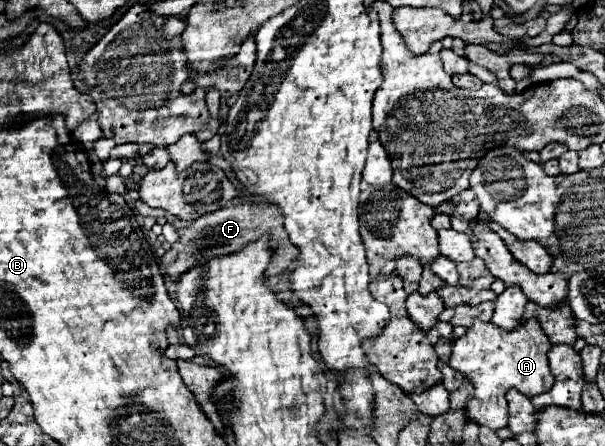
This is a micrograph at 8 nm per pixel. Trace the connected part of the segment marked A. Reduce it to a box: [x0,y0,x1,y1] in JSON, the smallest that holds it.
[448,318,554,430]

